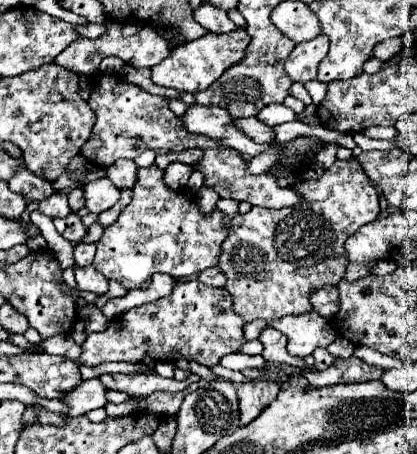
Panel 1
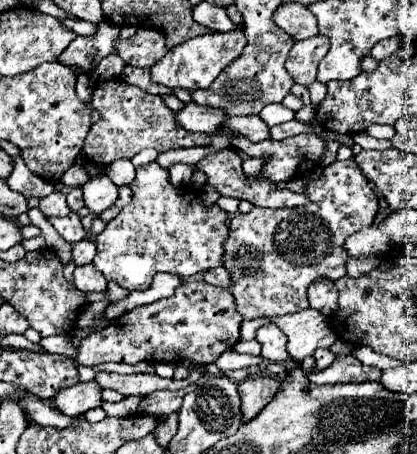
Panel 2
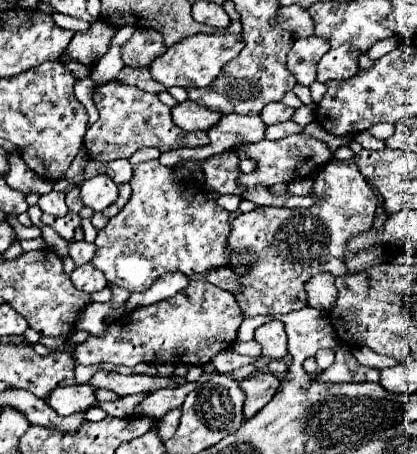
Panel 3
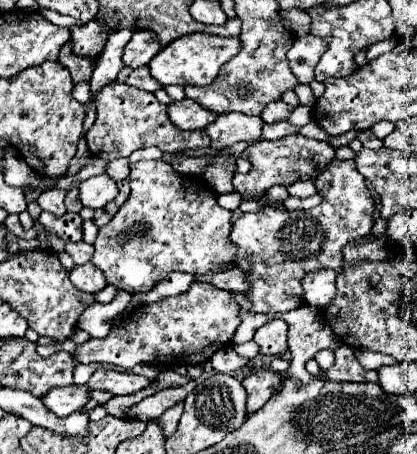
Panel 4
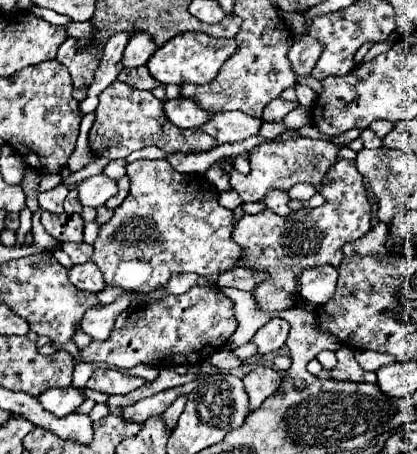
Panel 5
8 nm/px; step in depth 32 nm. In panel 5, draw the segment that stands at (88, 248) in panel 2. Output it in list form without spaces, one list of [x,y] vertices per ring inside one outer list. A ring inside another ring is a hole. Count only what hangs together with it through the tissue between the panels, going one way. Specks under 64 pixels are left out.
[[[62,242],[62,250],[70,256],[72,264],[84,264],[92,258],[92,246],[88,246],[86,242]]]

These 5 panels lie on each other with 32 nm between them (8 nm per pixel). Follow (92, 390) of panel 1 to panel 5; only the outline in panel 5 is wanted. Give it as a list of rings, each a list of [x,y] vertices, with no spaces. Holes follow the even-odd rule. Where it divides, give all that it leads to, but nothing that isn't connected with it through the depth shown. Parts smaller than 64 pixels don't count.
[[[50,388],[48,392],[42,392],[36,400],[40,400],[42,408],[58,418],[68,416],[70,412],[74,412],[76,406],[82,404],[82,390],[80,388]]]

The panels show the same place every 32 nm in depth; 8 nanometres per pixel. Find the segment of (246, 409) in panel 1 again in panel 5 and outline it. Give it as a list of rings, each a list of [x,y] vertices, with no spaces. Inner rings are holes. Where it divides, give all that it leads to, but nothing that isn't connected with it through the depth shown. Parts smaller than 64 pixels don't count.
[[[256,366],[252,372],[248,372],[244,376],[244,388],[250,396],[250,410],[260,408],[260,404],[278,390],[280,382],[280,372],[270,366]]]

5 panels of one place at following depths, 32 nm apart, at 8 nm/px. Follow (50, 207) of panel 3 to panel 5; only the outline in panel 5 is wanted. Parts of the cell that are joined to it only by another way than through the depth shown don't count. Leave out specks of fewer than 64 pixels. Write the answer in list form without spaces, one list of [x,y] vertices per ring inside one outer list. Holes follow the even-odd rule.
[[[58,184],[56,188],[48,190],[48,192],[40,192],[38,196],[38,204],[48,210],[48,212],[54,212],[54,214],[62,214],[64,208],[62,208],[62,202],[68,194],[68,186],[66,184]]]

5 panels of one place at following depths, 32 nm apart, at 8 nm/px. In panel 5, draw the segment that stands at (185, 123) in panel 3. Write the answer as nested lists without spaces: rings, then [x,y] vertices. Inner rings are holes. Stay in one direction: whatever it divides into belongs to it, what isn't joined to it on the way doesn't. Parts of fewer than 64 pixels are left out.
[[[184,96],[174,100],[164,100],[162,104],[164,104],[164,114],[178,128],[198,128],[210,118],[208,112],[204,112],[202,108],[198,108],[192,100]]]

